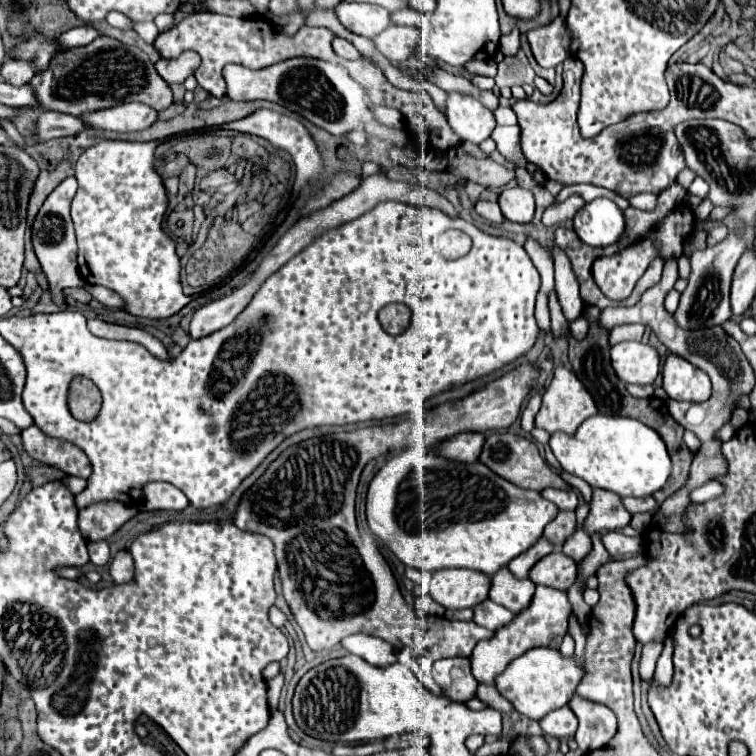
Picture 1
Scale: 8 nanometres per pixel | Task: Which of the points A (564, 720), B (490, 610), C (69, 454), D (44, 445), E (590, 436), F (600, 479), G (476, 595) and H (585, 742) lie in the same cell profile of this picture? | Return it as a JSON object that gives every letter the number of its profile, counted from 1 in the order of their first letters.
{"A":1,"B":2,"C":3,"D":3,"E":4,"F":4,"G":5,"H":6}

